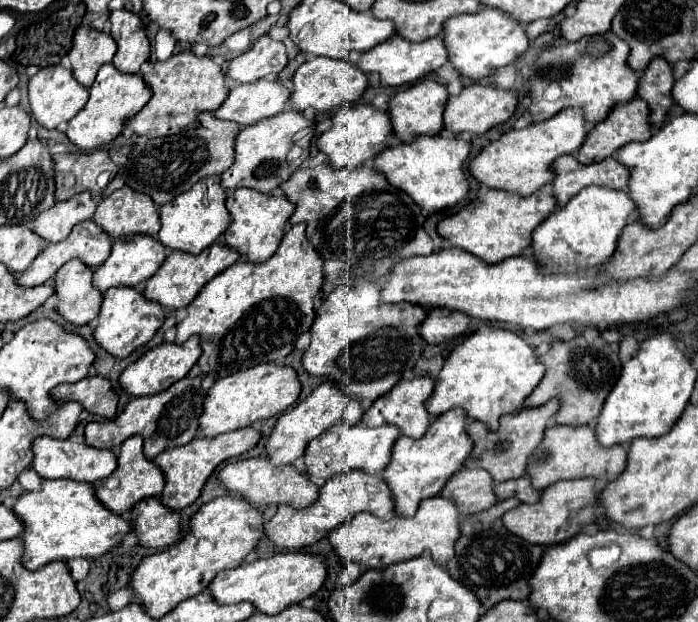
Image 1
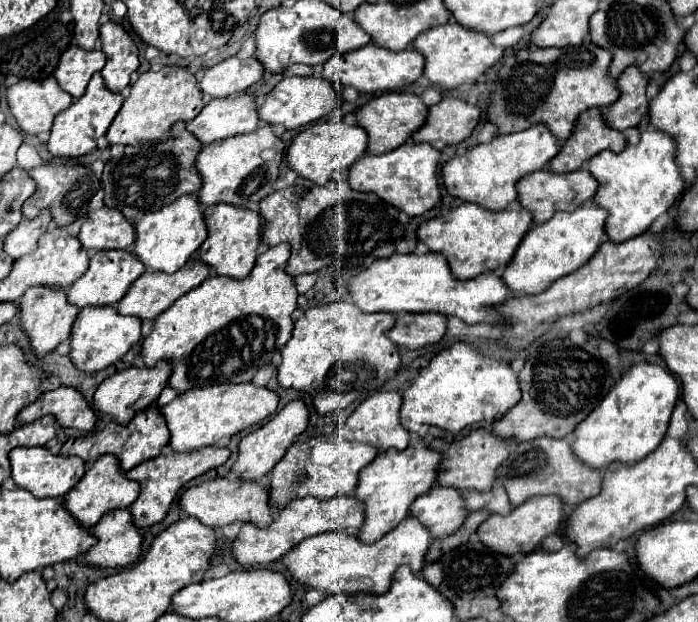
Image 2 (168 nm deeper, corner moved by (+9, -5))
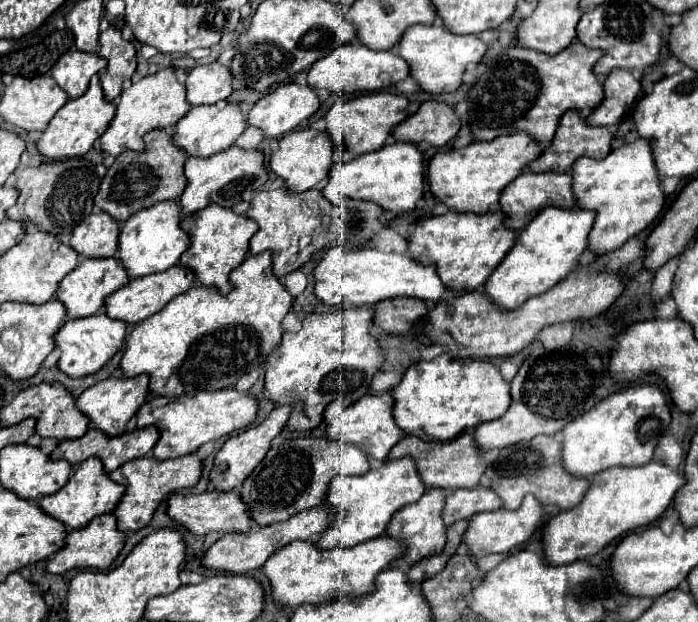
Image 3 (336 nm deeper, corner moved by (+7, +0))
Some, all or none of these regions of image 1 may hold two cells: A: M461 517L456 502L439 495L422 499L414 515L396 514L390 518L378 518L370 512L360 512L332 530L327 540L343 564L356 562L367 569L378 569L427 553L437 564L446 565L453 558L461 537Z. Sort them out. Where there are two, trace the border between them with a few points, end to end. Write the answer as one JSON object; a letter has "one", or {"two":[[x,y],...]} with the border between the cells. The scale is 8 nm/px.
{"A":"one"}

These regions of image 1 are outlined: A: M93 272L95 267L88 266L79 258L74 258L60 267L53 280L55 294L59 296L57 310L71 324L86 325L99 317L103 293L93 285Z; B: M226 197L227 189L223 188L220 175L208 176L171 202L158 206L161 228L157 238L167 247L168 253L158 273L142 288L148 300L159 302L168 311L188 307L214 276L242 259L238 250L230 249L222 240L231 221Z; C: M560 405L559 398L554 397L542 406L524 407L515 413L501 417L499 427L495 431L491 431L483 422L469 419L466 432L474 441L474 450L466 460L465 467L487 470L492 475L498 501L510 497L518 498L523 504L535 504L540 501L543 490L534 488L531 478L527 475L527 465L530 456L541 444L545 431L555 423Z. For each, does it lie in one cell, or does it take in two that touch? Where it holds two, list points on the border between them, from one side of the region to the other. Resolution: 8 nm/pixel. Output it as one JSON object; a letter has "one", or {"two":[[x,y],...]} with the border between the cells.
{"A":"one","B":{"two":[[221,240],[215,240],[200,253],[184,252],[181,249],[173,248],[168,250]]},"C":{"two":[[526,475],[510,479],[495,483]]}}

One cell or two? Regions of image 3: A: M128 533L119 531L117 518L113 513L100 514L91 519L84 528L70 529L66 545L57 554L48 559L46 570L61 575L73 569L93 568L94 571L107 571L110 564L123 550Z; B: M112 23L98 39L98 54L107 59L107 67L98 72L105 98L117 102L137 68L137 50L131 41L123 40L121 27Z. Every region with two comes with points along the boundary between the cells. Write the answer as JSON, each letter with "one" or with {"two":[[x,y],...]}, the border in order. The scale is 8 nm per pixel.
{"A":"one","B":"one"}

